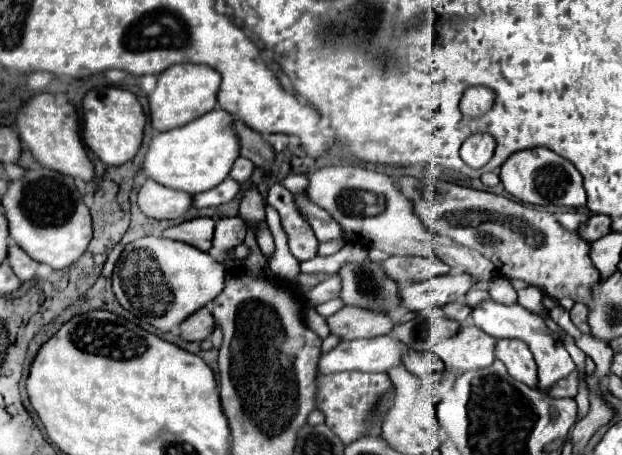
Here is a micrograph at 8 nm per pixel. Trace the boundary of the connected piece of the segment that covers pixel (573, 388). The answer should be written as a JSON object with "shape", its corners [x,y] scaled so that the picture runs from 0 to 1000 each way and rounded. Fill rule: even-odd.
{"shape":[[[921,813],[912,831],[899,835],[879,866],[892,870],[892,875],[924,875],[931,844],[934,844],[934,818]]]}

